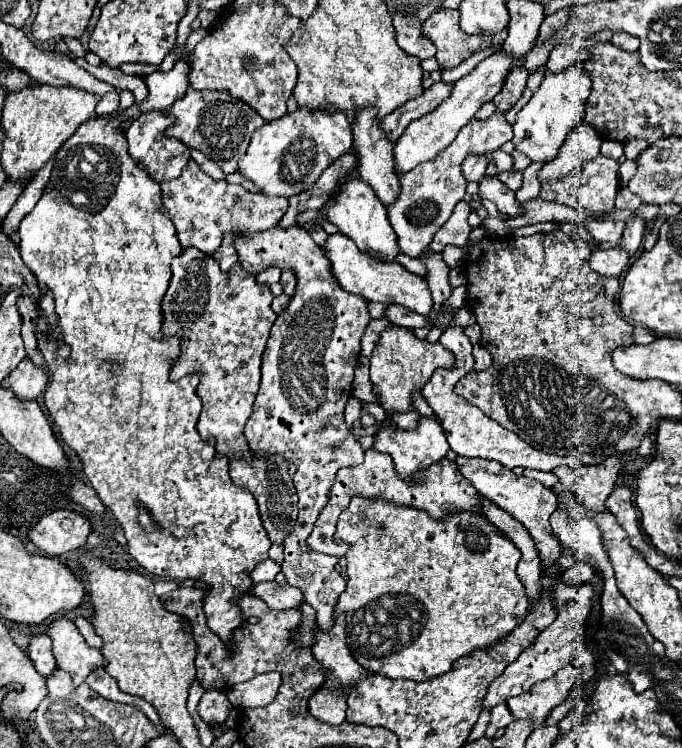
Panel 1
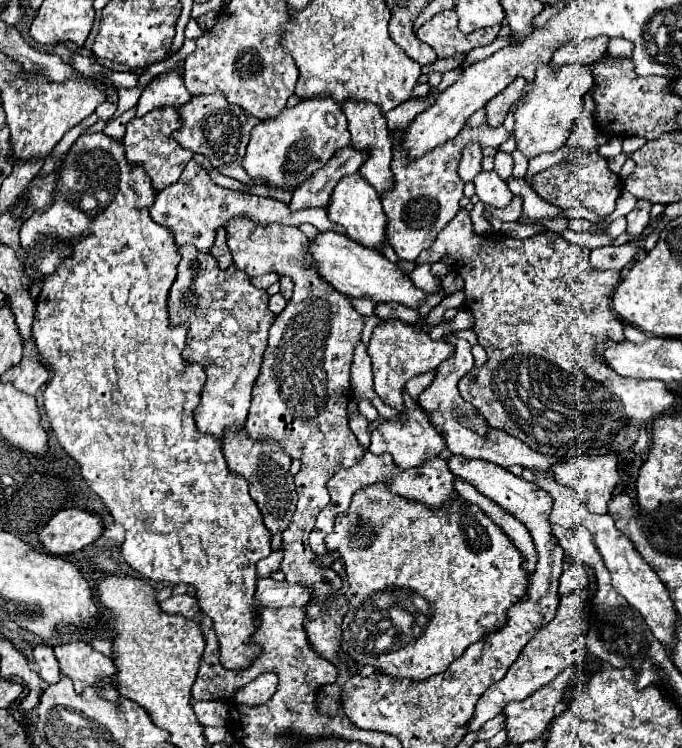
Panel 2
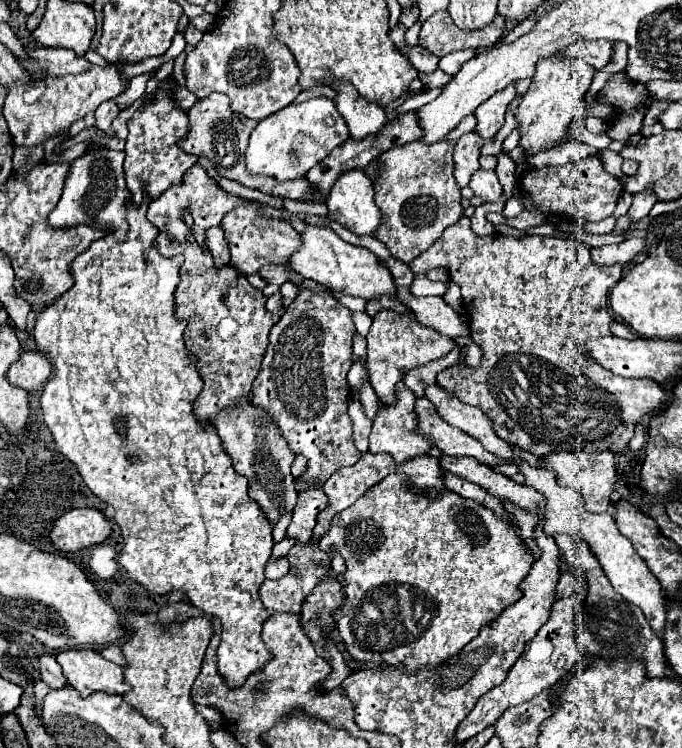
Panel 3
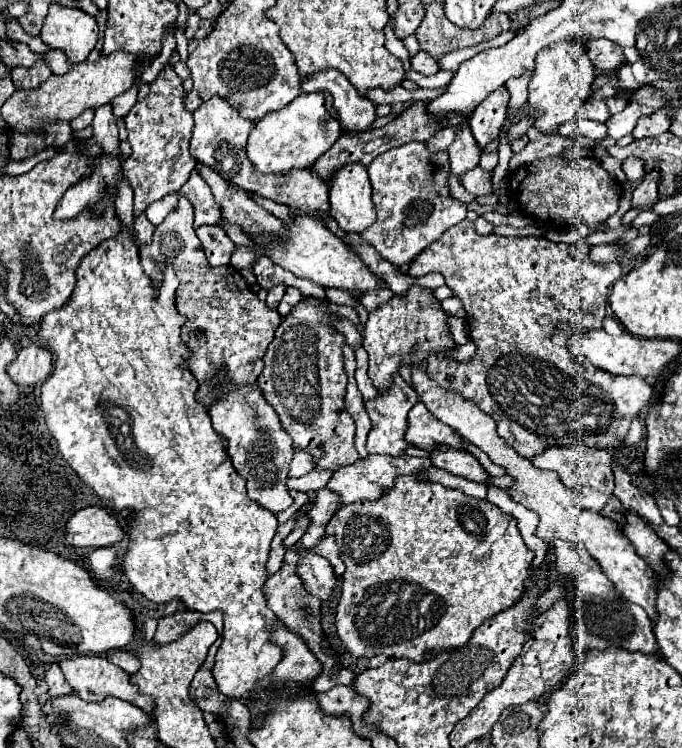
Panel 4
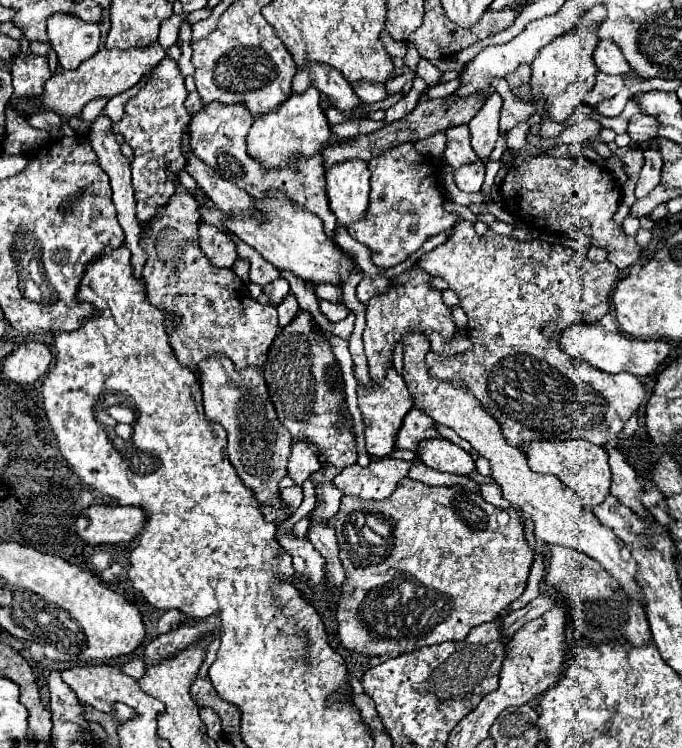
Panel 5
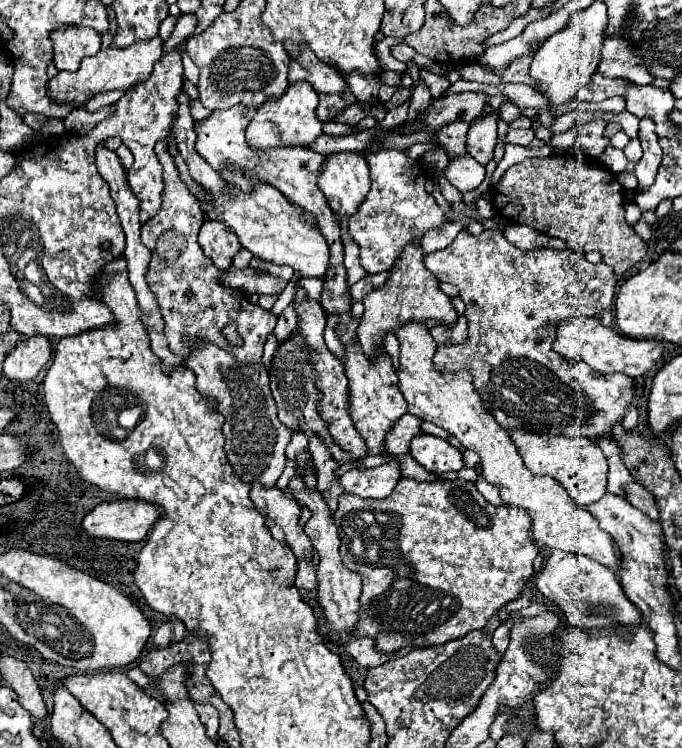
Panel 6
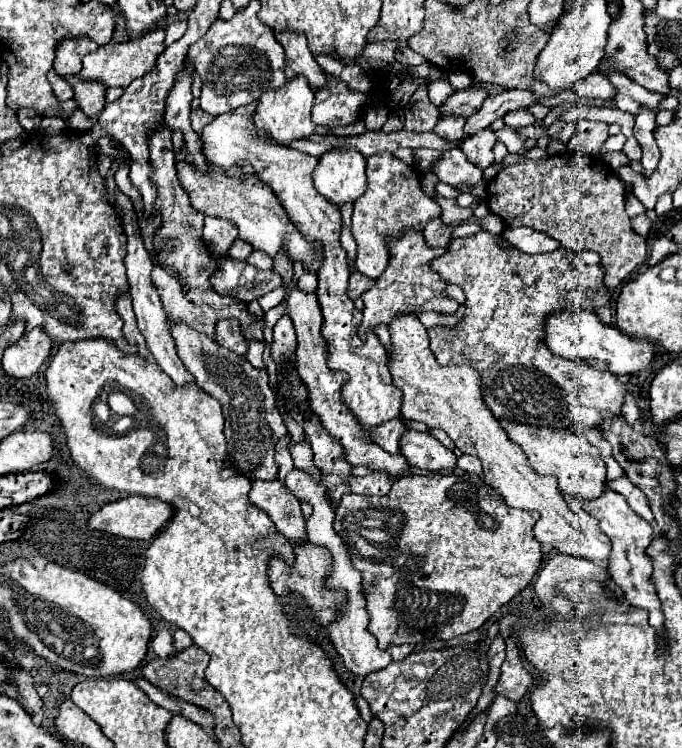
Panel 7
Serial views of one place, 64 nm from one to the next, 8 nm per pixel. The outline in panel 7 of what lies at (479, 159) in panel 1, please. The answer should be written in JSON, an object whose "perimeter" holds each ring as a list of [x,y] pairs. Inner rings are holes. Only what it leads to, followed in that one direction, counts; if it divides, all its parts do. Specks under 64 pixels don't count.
{"perimeter":[[[446,116],[442,120],[438,120],[438,124],[434,126],[434,132],[448,140],[448,142],[454,142],[454,144],[460,144],[460,138],[464,136],[464,124],[466,124],[466,118],[460,118],[460,116]]]}

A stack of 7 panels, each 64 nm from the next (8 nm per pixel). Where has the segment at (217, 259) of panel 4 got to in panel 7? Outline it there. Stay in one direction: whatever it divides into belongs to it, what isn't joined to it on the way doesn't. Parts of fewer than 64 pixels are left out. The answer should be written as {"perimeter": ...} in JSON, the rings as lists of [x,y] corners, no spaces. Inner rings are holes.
{"perimeter":[[[206,218],[202,240],[208,244],[208,250],[214,260],[222,260],[228,256],[230,246],[238,238],[238,230],[234,224],[220,218]]]}

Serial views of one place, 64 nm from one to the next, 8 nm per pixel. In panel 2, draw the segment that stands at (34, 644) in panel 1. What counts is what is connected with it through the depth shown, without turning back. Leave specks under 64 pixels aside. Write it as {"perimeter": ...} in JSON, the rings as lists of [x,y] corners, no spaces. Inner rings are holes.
{"perimeter":[[[38,644],[34,646],[34,662],[38,664],[38,674],[44,682],[58,682],[60,680],[60,668],[58,668],[58,660],[52,652],[50,644]]]}

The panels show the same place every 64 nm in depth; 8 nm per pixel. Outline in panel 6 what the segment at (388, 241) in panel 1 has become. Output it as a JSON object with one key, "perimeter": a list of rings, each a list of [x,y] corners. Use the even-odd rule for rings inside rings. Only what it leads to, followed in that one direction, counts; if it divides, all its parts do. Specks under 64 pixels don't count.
{"perimeter":[[[358,152],[330,154],[324,160],[318,186],[338,220],[350,218],[370,190],[368,164]]]}

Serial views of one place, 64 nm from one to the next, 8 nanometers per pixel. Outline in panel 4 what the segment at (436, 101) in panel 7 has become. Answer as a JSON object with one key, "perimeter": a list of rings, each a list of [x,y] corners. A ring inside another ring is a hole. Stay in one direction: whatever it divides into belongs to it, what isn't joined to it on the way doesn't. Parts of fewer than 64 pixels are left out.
{"perimeter":[[[420,50],[418,54],[412,56],[412,70],[430,76],[430,74],[436,74],[440,68],[438,68],[438,62],[434,58],[430,58],[430,54]]]}

